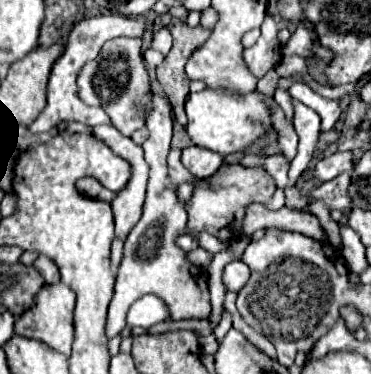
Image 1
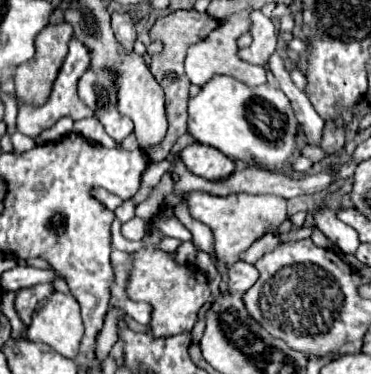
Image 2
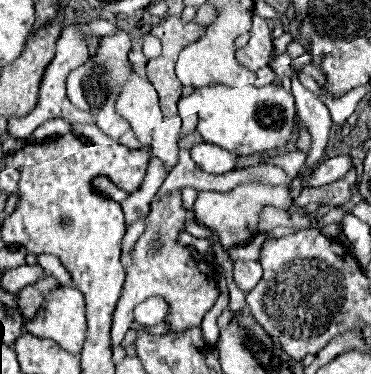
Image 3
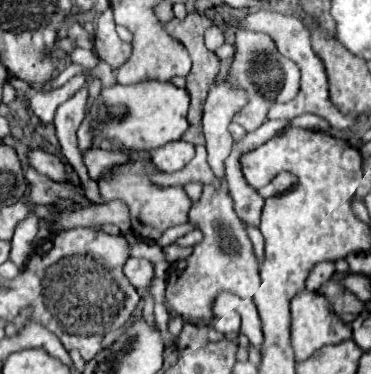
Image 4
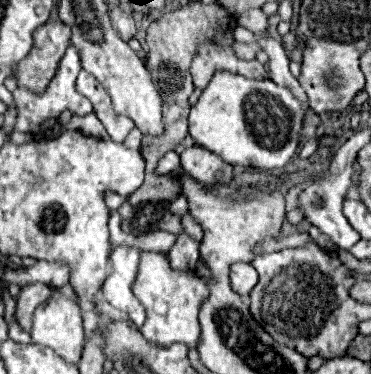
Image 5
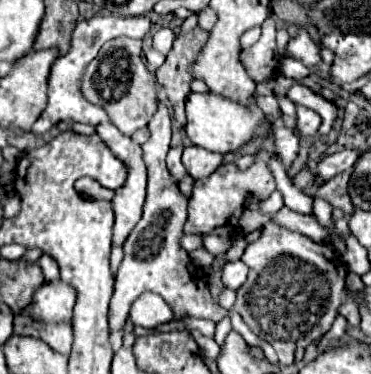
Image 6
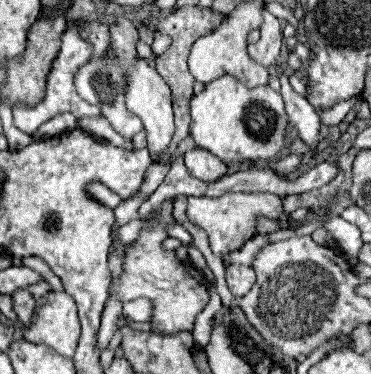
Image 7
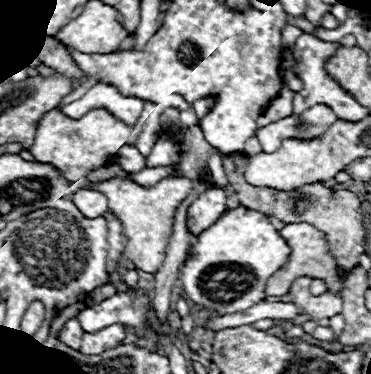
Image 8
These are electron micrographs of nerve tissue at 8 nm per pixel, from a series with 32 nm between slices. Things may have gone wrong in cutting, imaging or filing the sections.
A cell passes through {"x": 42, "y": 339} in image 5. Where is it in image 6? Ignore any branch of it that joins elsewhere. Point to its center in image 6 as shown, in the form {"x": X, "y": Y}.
{"x": 49, "y": 318}

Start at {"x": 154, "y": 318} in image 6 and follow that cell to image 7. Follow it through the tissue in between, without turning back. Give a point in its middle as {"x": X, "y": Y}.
{"x": 139, "y": 310}

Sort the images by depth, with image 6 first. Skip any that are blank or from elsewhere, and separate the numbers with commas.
6, 1, 4, 3, 7, 2, 8, 5

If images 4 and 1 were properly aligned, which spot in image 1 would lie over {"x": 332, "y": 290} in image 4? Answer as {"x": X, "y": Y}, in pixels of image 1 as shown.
{"x": 33, "y": 285}

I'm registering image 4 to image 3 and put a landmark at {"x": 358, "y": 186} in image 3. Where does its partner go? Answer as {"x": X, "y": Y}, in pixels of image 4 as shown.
{"x": 26, "y": 183}

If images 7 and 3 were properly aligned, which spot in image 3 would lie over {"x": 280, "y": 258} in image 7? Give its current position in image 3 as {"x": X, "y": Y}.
{"x": 289, "y": 255}

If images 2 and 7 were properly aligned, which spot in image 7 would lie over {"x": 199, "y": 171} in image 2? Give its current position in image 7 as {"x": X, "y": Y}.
{"x": 197, "y": 175}

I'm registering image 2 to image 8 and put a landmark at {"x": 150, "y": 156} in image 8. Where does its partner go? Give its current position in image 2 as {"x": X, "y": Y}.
{"x": 177, "y": 236}

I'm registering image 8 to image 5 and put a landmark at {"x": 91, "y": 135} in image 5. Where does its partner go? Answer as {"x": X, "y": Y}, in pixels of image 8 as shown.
{"x": 270, "y": 105}

